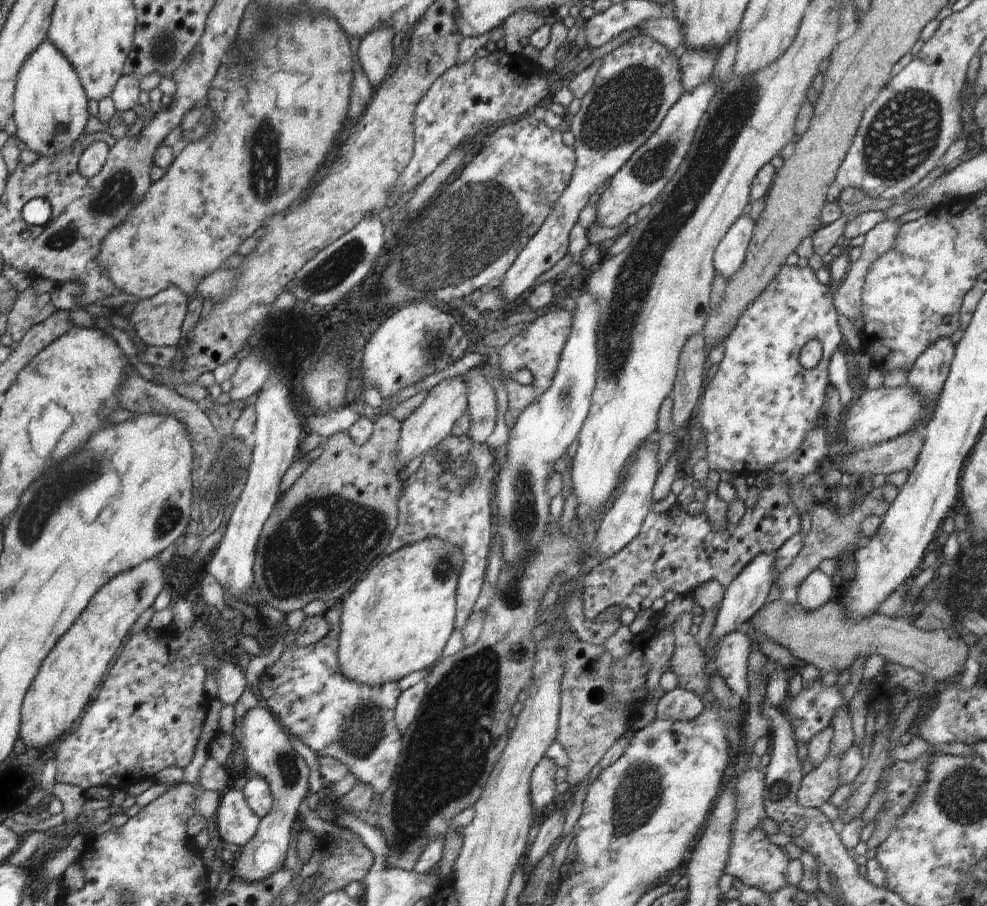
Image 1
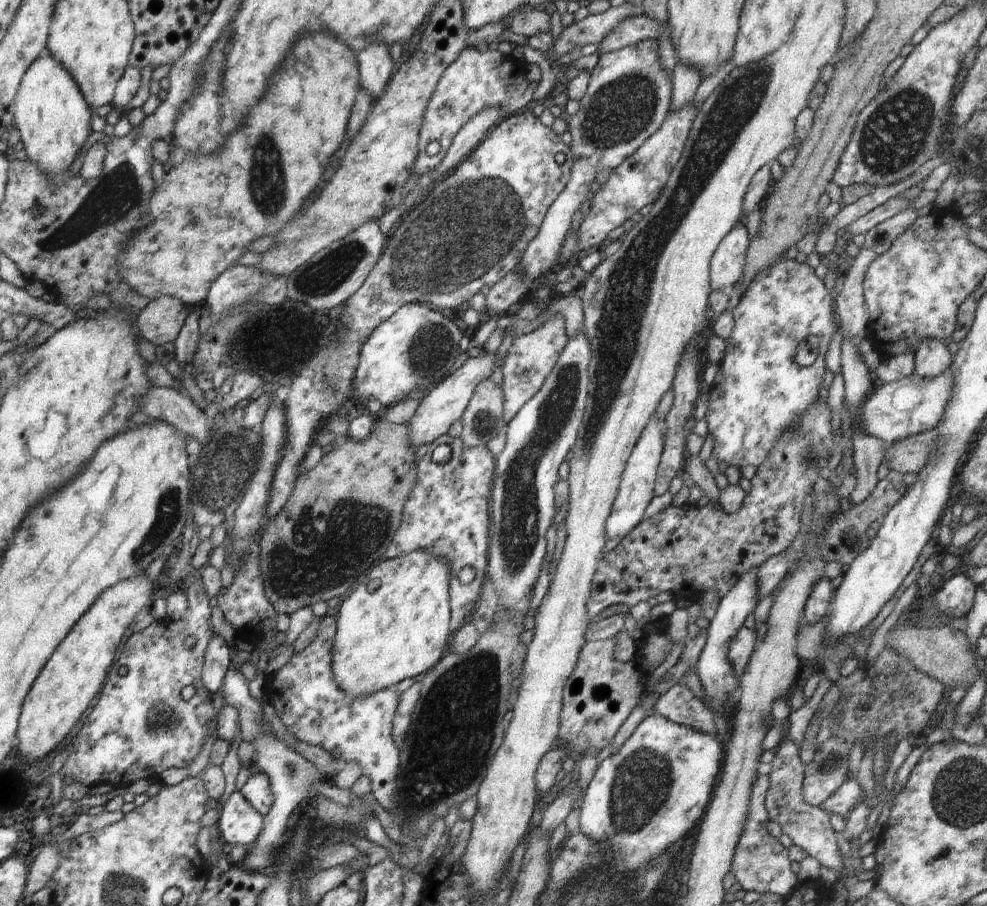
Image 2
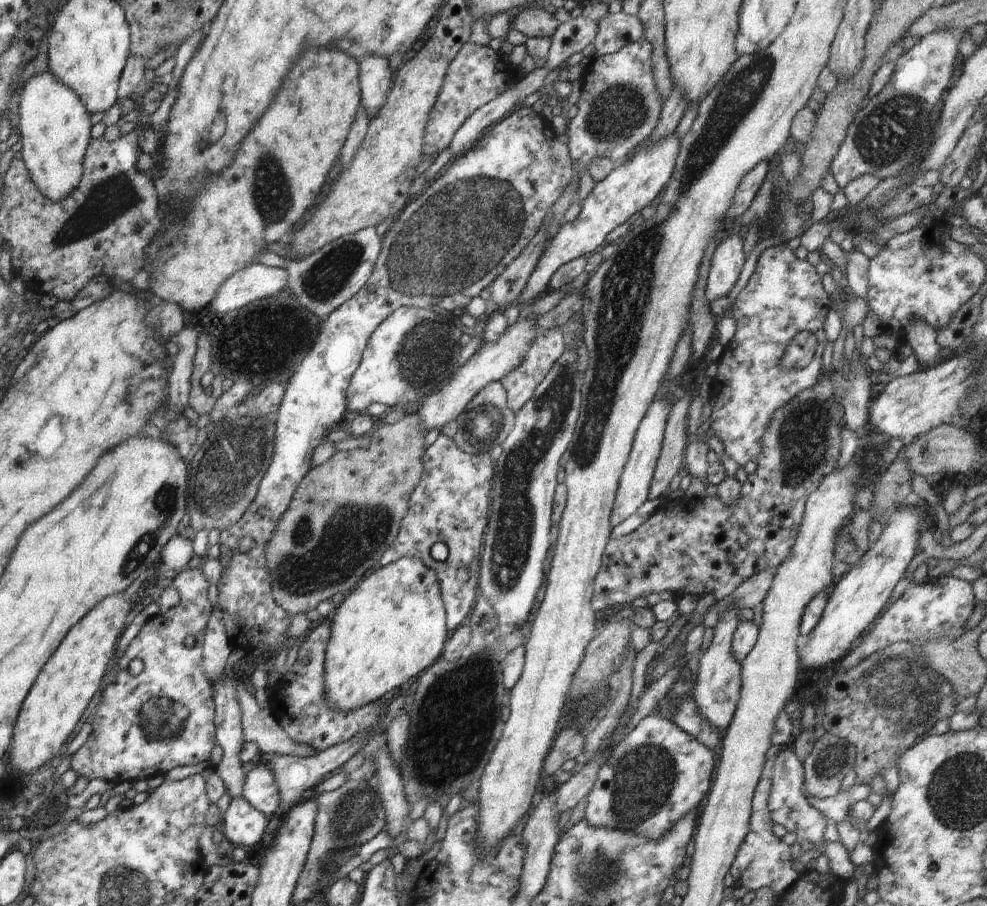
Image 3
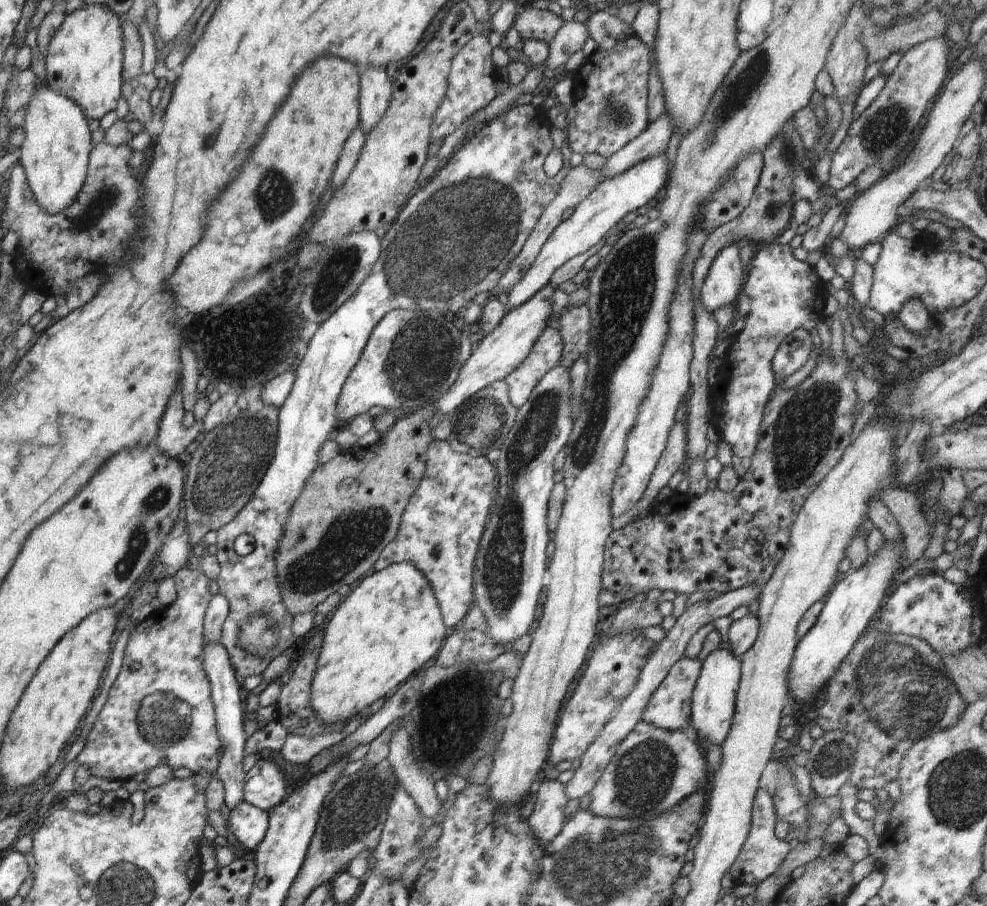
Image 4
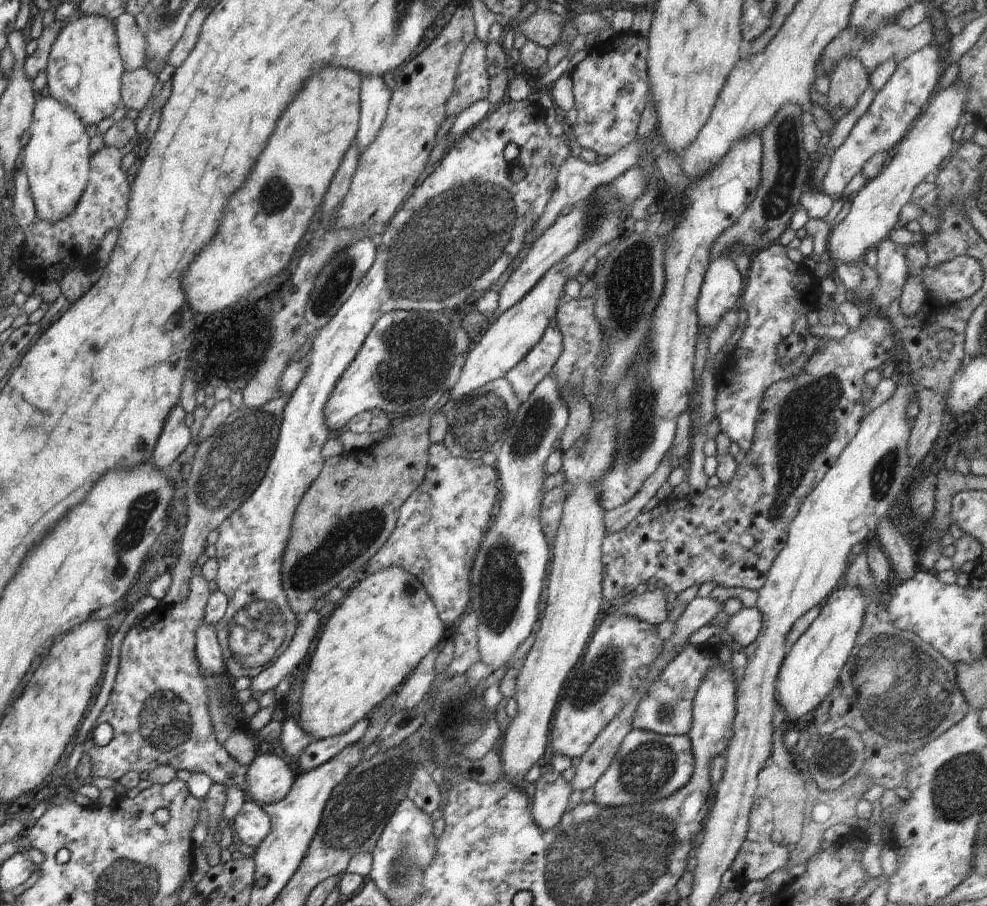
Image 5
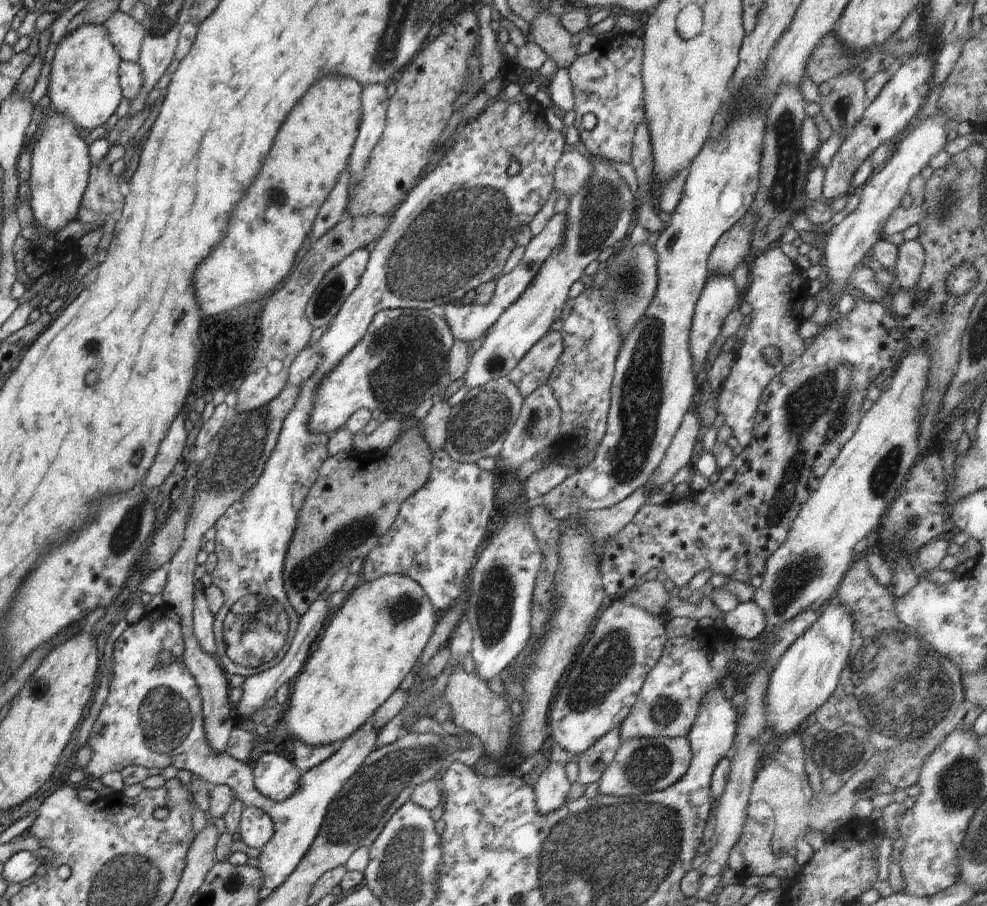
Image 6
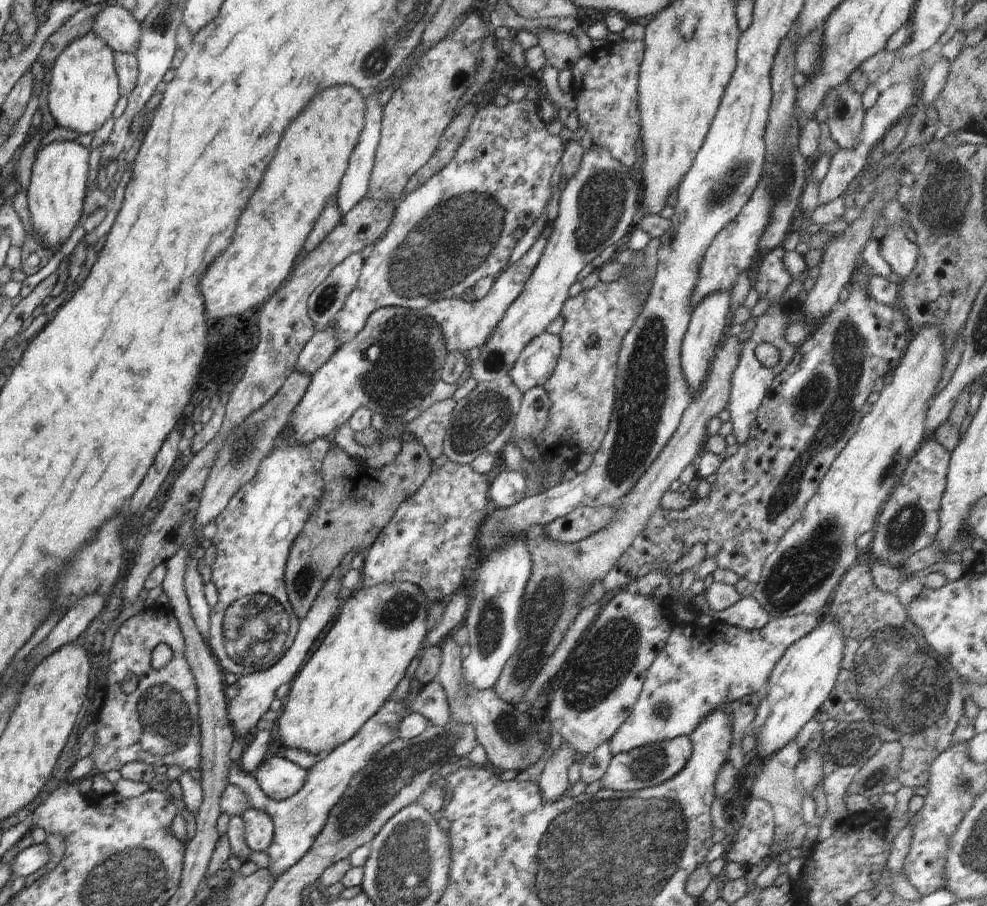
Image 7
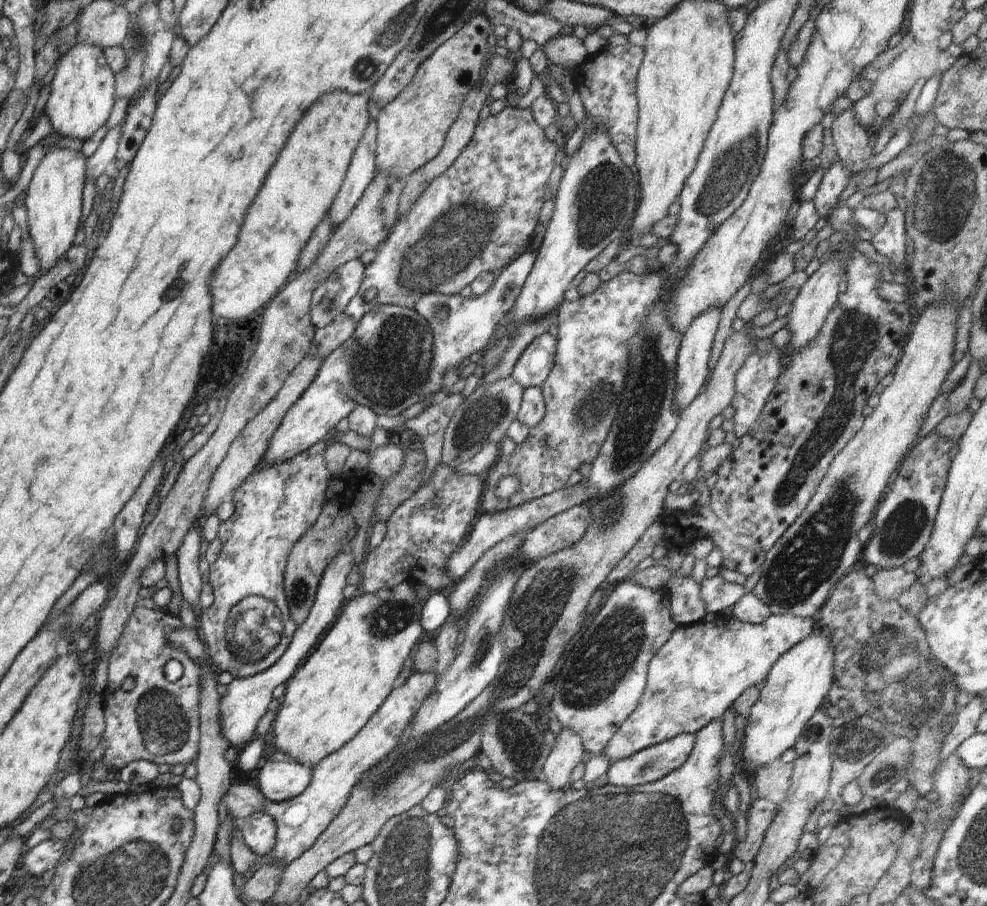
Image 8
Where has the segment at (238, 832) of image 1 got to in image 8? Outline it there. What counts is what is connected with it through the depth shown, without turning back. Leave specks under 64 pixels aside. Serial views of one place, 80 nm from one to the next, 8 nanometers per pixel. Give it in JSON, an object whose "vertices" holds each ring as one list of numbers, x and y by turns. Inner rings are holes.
{"vertices":[[260,811,241,820,240,831,244,844,253,853,260,858,270,856,276,842,277,826,268,813]]}

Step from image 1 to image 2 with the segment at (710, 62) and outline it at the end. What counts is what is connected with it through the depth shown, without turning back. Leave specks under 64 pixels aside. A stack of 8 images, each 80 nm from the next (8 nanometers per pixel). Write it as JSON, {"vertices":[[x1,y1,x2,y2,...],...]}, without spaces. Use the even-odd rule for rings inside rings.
{"vertices":[[678,63,671,74,671,103,669,114,682,110,694,100,696,89,700,86,702,77,699,71]]}

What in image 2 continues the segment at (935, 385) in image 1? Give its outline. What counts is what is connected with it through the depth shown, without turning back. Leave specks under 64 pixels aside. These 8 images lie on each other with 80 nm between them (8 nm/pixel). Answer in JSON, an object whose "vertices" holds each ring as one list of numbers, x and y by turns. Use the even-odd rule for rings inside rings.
{"vertices":[[932,337,918,339,915,348,915,372,918,376,928,378,938,376,951,366,953,355,948,352,948,342]]}

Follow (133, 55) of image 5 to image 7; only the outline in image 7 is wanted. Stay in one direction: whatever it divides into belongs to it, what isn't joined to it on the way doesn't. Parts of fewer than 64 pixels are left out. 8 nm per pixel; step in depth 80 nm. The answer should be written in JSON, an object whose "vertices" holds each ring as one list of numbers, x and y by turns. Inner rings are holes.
{"vertices":[[104,2,93,16,93,27,89,32,103,40,113,51,136,55,140,22,120,5]]}

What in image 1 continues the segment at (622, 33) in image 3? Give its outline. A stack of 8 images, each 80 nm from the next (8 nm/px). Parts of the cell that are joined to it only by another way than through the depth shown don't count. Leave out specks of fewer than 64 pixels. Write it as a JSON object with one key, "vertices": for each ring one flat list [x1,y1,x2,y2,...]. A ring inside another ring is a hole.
{"vertices":[[674,17,648,19,641,22,638,27,640,35,652,37,670,51,683,46,682,25]]}

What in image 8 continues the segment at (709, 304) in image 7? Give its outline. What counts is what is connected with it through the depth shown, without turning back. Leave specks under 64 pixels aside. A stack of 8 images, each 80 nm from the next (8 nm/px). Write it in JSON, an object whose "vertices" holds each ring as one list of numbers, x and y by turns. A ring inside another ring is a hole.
{"vertices":[[713,308,697,316,683,334,677,354,676,372,674,375,675,391,673,404,678,408,678,413,681,413,704,390,709,380,708,358,710,358,714,335,716,330,718,330,721,310]]}

